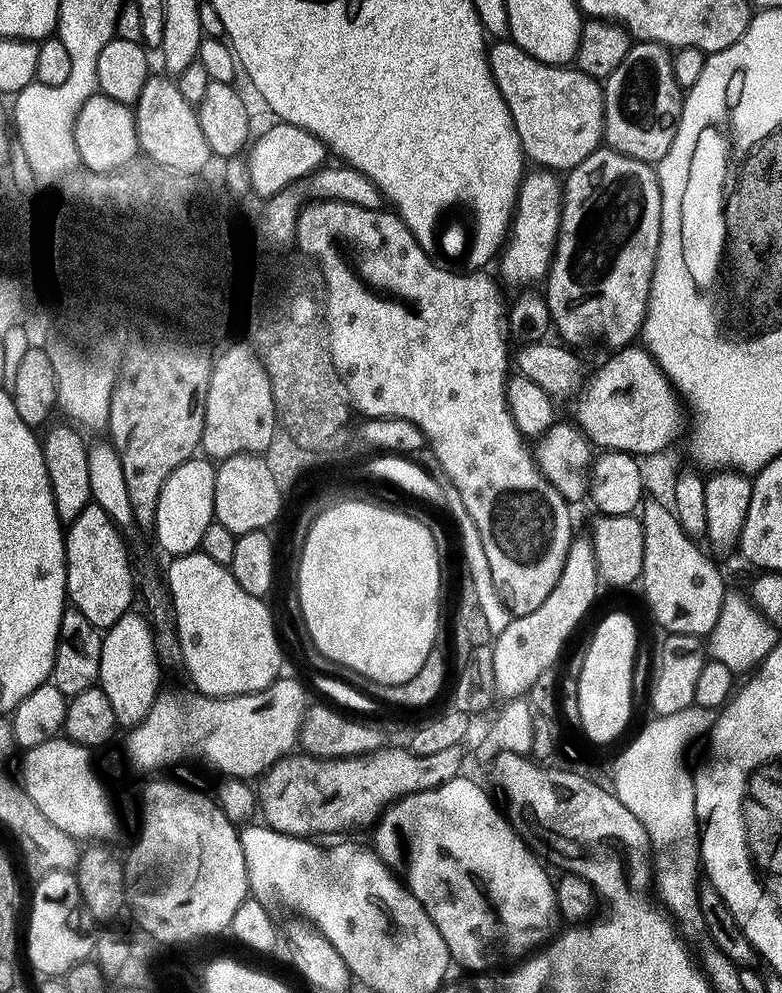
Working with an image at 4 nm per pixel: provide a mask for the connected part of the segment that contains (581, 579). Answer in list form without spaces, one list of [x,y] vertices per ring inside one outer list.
[[[586,536],[573,537],[562,573],[554,589],[546,596],[546,602],[542,602],[530,614],[513,617],[506,629],[493,639],[492,659],[497,697],[509,700],[529,693],[540,674],[556,664],[568,638],[593,604],[598,590],[600,583],[592,541]]]

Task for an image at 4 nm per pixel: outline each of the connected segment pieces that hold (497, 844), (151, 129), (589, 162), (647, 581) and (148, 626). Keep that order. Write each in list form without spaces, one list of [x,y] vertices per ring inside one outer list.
[[[461,774],[434,789],[414,793],[392,804],[375,825],[374,851],[393,870],[400,870],[404,864],[402,879],[414,898],[422,902],[434,926],[438,926],[449,957],[469,968],[469,973],[484,974],[547,945],[561,915],[556,907],[556,885],[553,877],[548,877],[545,861],[513,830],[507,815],[496,809],[495,802],[466,776]]]
[[[149,75],[148,81],[142,86],[142,94],[138,94],[134,105],[140,152],[154,163],[190,172],[202,171],[212,157],[212,151],[210,146],[206,146],[202,126],[198,126],[195,107],[186,102],[182,94],[178,94],[175,79],[159,75]]]
[[[601,146],[595,152],[591,152],[585,160],[578,162],[578,166],[574,166],[563,177],[562,187],[564,201],[560,211],[560,229],[556,239],[556,252],[552,255],[552,265],[549,266],[547,277],[542,284],[542,295],[548,304],[551,323],[554,325],[555,331],[556,328],[560,331],[561,338],[559,337],[559,339],[568,346],[605,344],[606,347],[612,348],[608,350],[629,347],[639,337],[640,328],[644,324],[652,275],[656,265],[656,255],[658,254],[658,242],[662,234],[662,194],[660,193],[660,179],[656,176],[656,168],[636,158],[630,158],[621,152],[615,152],[613,148]]]
[[[645,497],[640,507],[640,524],[643,526],[643,566],[640,571],[640,587],[655,622],[665,633],[706,636],[717,624],[722,602],[726,595],[726,582],[719,565],[715,564],[695,545],[695,539],[681,527],[675,511],[664,507],[654,499]]]
[[[129,610],[122,618],[118,618],[118,622],[114,622],[114,626],[110,626],[103,633],[102,666],[98,687],[106,694],[106,698],[110,698],[110,707],[114,710],[117,725],[124,730],[135,728],[146,718],[156,696],[162,691],[161,653],[156,647],[153,625],[145,617],[144,620],[136,610]]]

